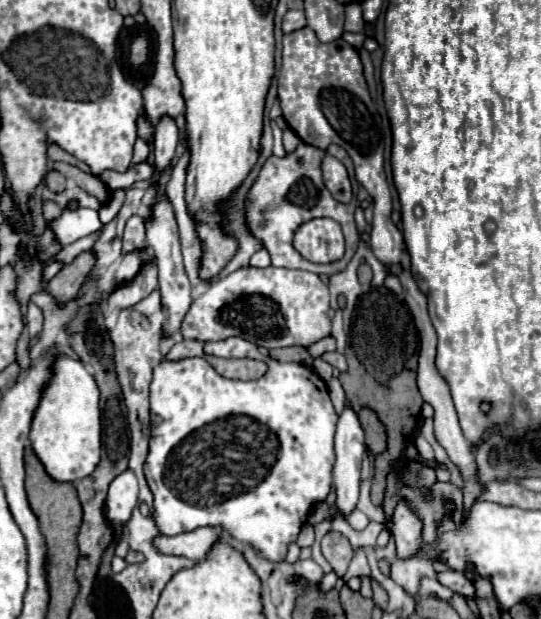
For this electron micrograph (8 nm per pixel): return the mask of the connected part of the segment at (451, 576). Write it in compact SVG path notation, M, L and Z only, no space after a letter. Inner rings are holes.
M447 571L447 573L439 573L439 581L449 587L451 591L459 593L459 595L467 595L467 597L475 597L475 587L471 585L469 577L461 571Z

